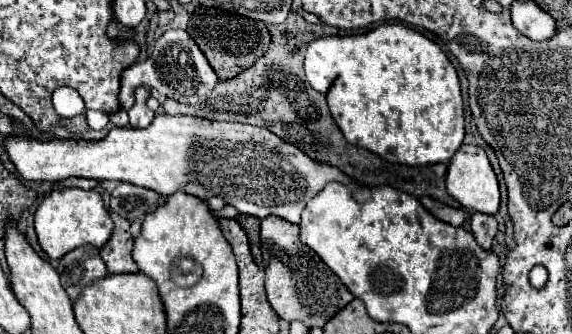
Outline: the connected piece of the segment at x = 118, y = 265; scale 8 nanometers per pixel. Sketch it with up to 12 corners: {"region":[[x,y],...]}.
{"region":[[109,215],[115,231],[99,253],[111,275],[139,273],[129,221]]}

